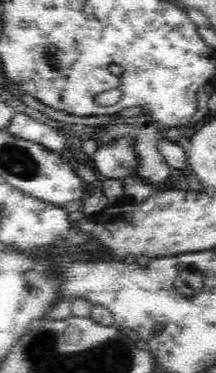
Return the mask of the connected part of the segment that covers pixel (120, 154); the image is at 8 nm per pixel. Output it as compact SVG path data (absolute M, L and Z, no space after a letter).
M118 137L99 148L92 155L92 163L98 175L105 178L121 179L135 175L139 164L133 150L133 137Z

